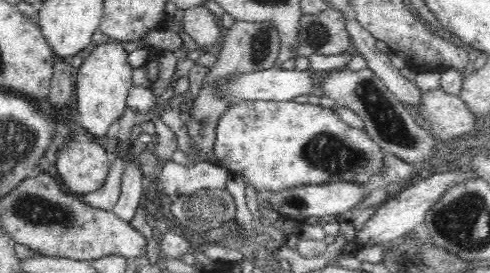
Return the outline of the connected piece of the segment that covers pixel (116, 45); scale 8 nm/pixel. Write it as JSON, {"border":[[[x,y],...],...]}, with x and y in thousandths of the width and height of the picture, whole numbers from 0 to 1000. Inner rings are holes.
{"border":[[[220,136],[220,154],[206,158],[190,179],[153,275],[159,447],[192,513],[208,516],[231,447],[247,432],[261,392],[257,363],[263,326],[271,319],[269,267],[273,253],[259,227],[263,198],[253,187],[249,168],[249,150]]]}

